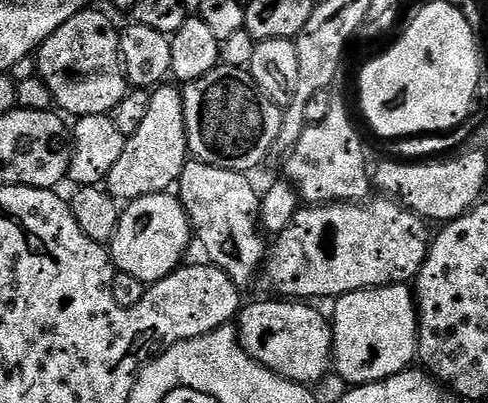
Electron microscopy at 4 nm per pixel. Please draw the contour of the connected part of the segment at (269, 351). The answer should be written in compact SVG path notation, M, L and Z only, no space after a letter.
M270 297L264 303L251 303L237 316L239 344L253 361L294 383L314 385L332 370L333 337L331 323L307 301L280 301Z

